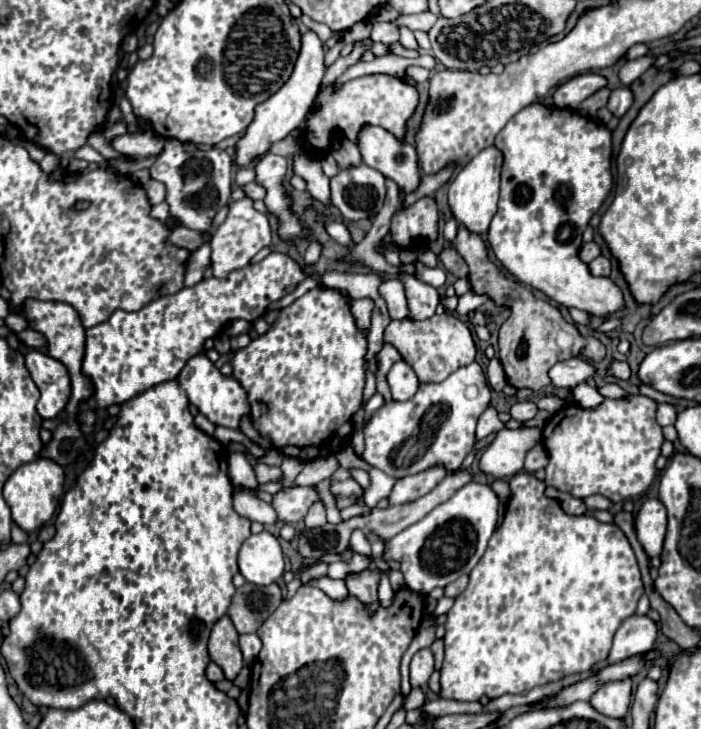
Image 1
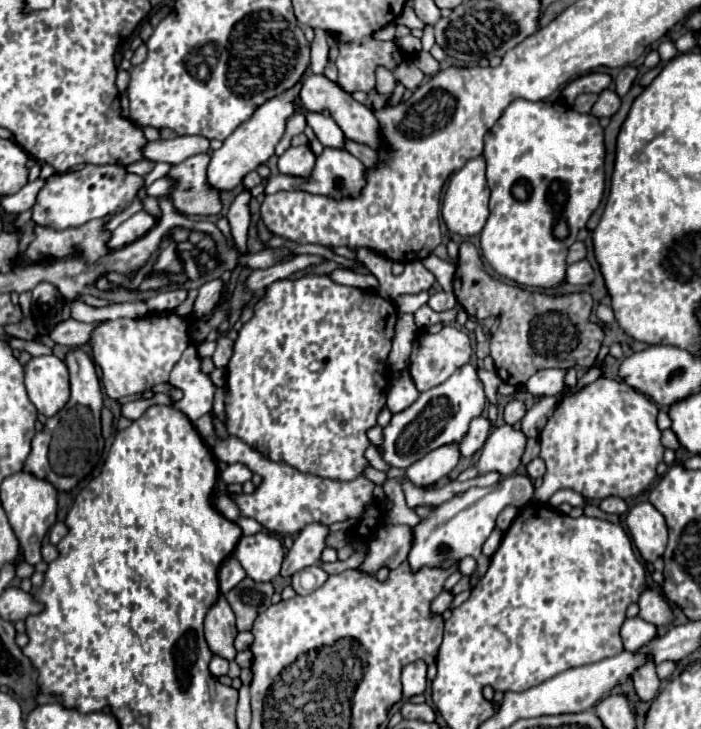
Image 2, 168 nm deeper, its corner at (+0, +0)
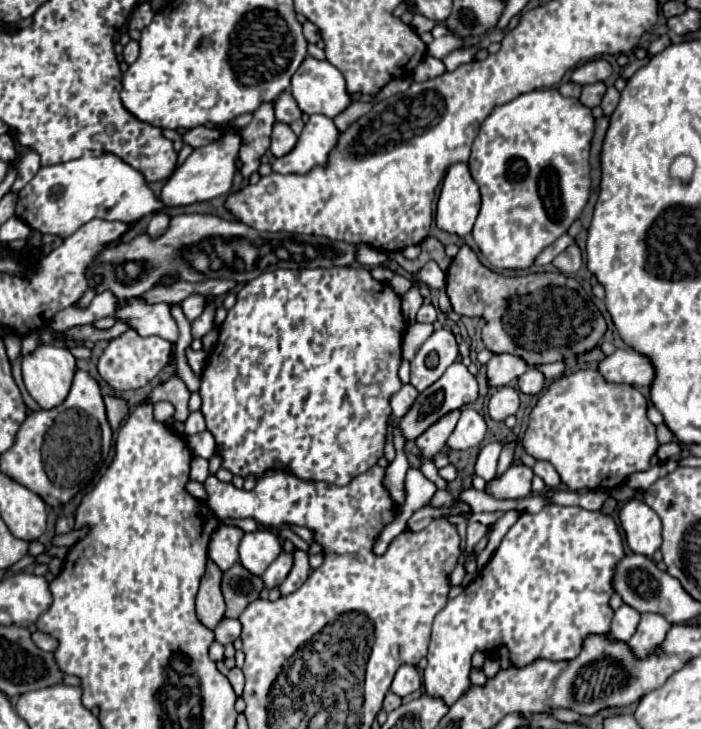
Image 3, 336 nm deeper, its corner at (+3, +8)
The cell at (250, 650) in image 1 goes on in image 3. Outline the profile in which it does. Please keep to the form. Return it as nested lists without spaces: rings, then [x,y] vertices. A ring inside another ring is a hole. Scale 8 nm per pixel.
[[[224,618],[222,624],[218,624],[218,628],[214,630],[216,640],[220,644],[232,644],[236,638],[240,638],[240,632],[242,632],[240,620],[232,620],[232,618]]]

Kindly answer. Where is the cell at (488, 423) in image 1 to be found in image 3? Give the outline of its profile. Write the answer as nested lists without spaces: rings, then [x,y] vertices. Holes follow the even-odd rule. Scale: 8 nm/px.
[[[464,408],[462,416],[448,440],[448,448],[452,448],[452,450],[474,448],[482,442],[484,434],[486,434],[486,422],[484,422],[482,414],[478,414],[472,408]]]

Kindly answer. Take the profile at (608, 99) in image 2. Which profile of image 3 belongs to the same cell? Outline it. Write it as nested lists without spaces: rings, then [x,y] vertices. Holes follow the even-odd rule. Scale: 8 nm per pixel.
[[[598,82],[598,84],[588,84],[588,86],[584,86],[584,88],[582,88],[580,102],[582,102],[582,104],[586,104],[588,108],[600,106],[604,92],[606,92],[606,84],[602,84],[602,82]]]

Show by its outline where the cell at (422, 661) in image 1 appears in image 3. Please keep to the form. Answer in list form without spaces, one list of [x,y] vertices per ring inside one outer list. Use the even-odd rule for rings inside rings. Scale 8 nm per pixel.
[[[402,664],[394,676],[394,682],[390,686],[390,690],[398,696],[406,696],[406,694],[412,694],[416,690],[420,690],[422,686],[422,678],[416,670],[416,666],[412,664]]]

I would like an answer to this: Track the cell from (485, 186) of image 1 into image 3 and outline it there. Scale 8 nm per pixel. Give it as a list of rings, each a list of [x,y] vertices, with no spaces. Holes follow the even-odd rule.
[[[458,162],[450,166],[442,182],[436,206],[436,226],[450,234],[466,236],[468,232],[472,232],[478,212],[480,212],[478,184],[470,174],[468,164]]]

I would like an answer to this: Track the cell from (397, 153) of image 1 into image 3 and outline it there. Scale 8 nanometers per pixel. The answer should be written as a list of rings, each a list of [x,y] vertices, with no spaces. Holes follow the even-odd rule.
[[[310,56],[300,64],[298,72],[292,76],[290,92],[292,92],[298,108],[308,116],[310,114],[324,114],[328,118],[336,118],[352,104],[352,98],[346,90],[346,82],[344,82],[344,76],[340,74],[340,70],[334,68],[326,60],[316,60]]]

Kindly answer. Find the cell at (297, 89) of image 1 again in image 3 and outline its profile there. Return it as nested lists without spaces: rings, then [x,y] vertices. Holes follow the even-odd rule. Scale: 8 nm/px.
[[[236,130],[220,136],[218,140],[202,148],[196,148],[182,164],[182,168],[176,168],[168,178],[166,186],[162,188],[162,202],[166,206],[188,206],[188,204],[196,204],[196,202],[204,202],[204,200],[228,194],[236,174],[240,146],[242,146],[242,130]]]

